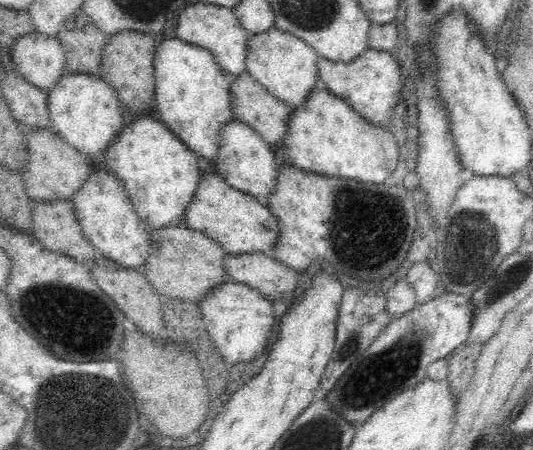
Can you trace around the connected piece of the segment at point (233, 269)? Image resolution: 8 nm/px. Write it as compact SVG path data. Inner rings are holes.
M263 253L225 257L228 280L257 289L269 301L283 299L298 285L298 273Z

